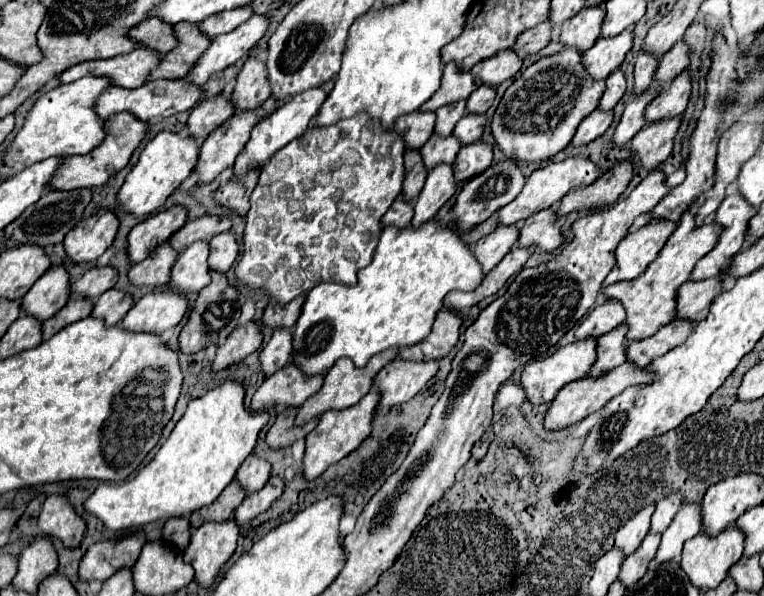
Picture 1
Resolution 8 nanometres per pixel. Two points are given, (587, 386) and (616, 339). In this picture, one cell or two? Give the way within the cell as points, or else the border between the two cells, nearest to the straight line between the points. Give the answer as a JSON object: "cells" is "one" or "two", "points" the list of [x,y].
{"cells":"two","points":[[589,374],[598,376],[600,373],[605,373],[614,367],[618,367],[618,365],[625,363],[627,360]]}

